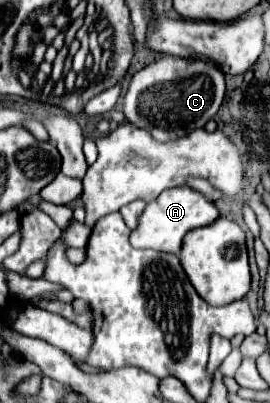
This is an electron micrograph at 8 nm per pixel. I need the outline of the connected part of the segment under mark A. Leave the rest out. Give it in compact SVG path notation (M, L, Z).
M183 185L183 187L173 187L165 189L155 201L151 201L139 221L139 227L131 233L131 245L137 249L155 249L155 251L165 251L165 253L181 253L181 241L187 231L197 229L197 227L207 227L219 217L217 207L213 201L203 197L199 191Z

